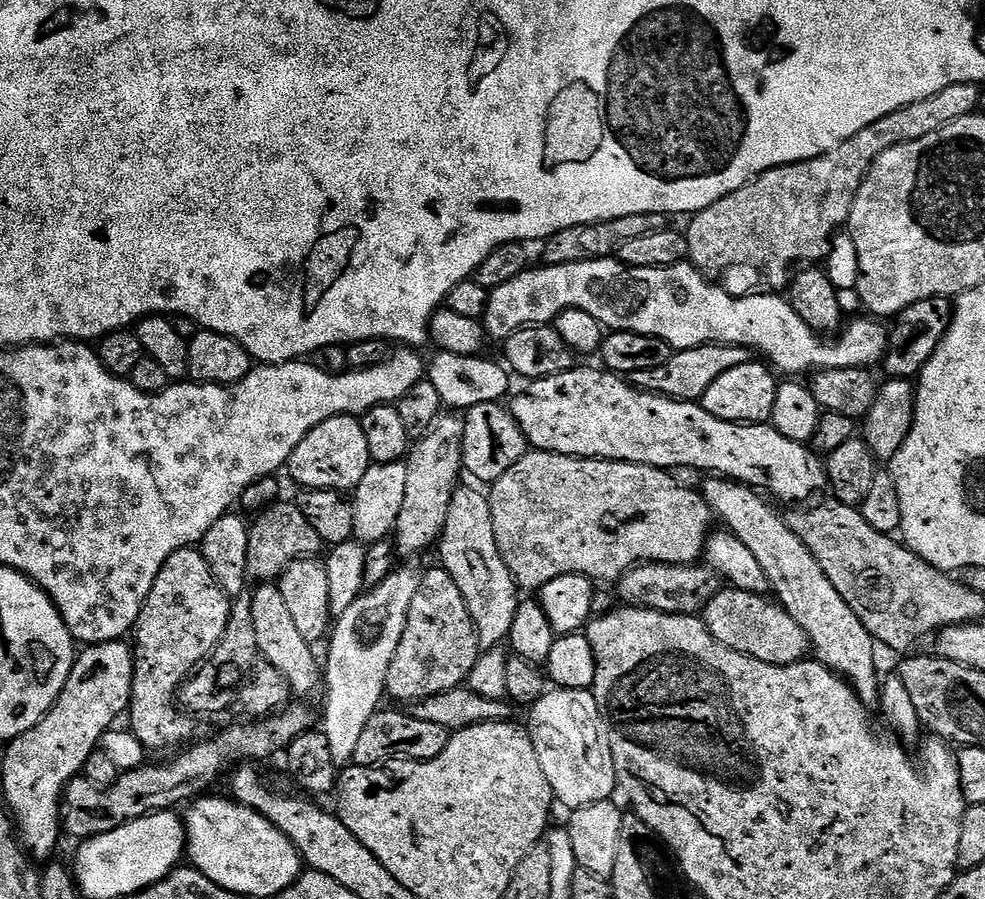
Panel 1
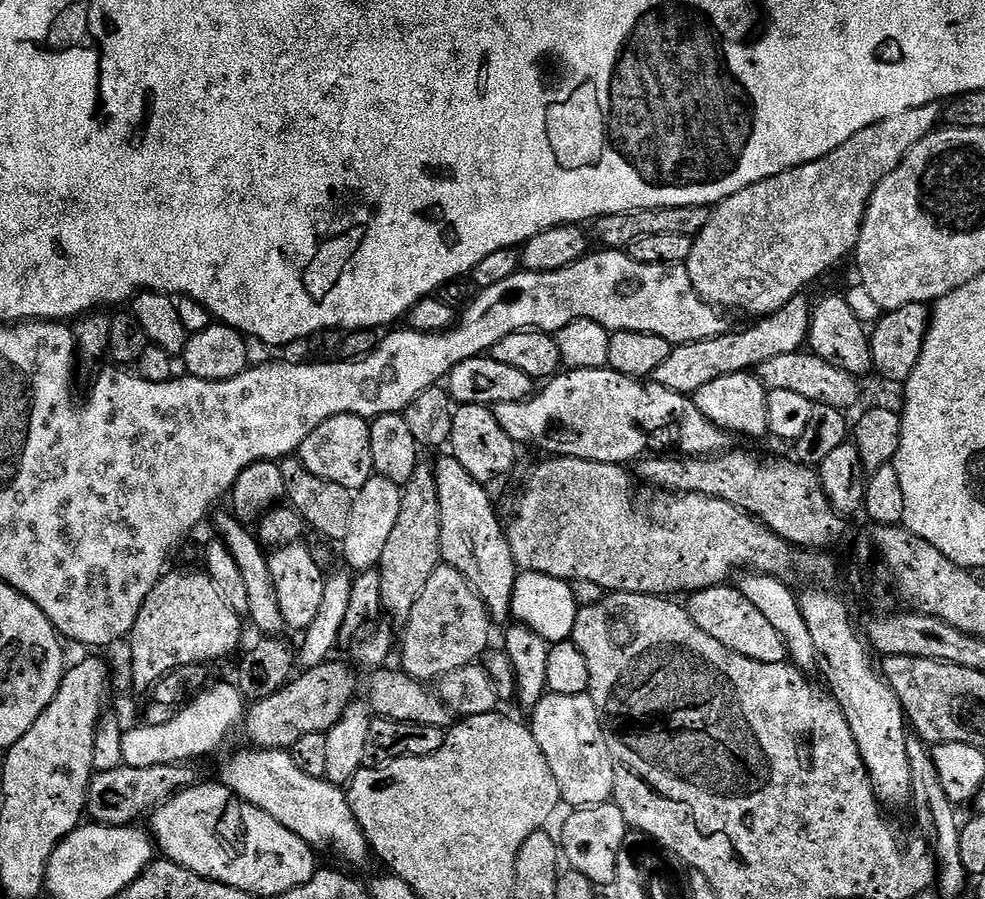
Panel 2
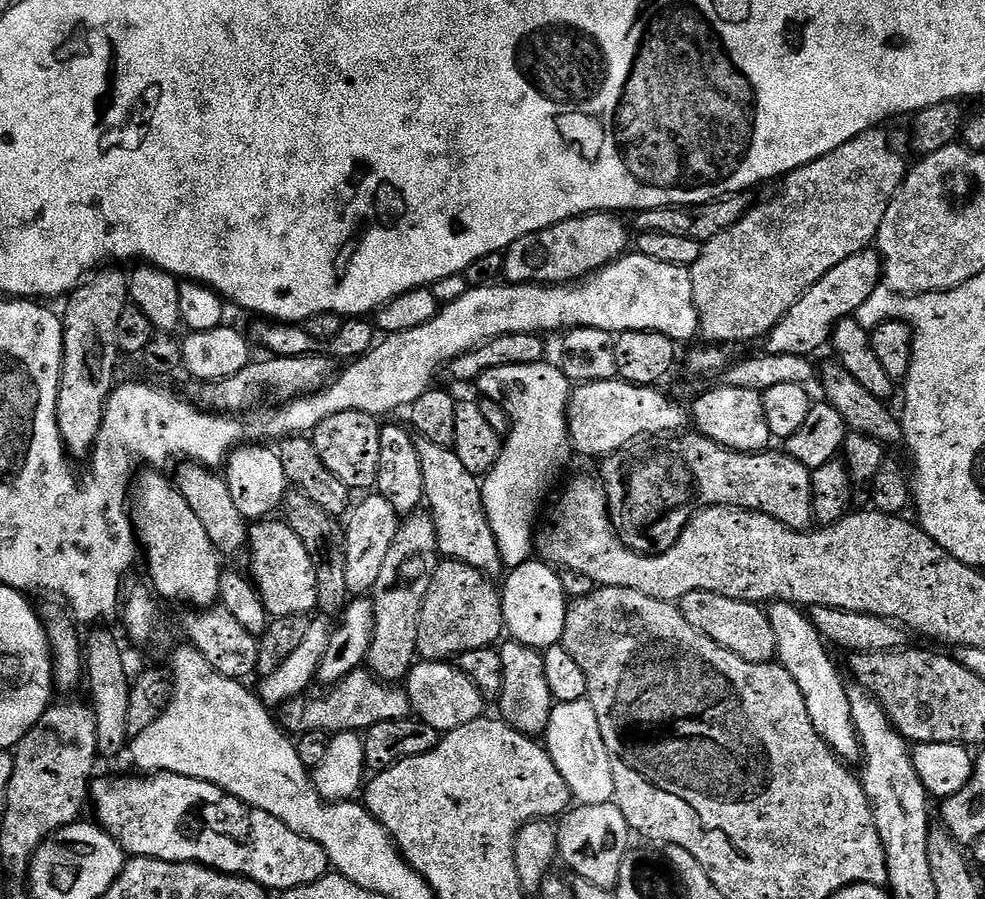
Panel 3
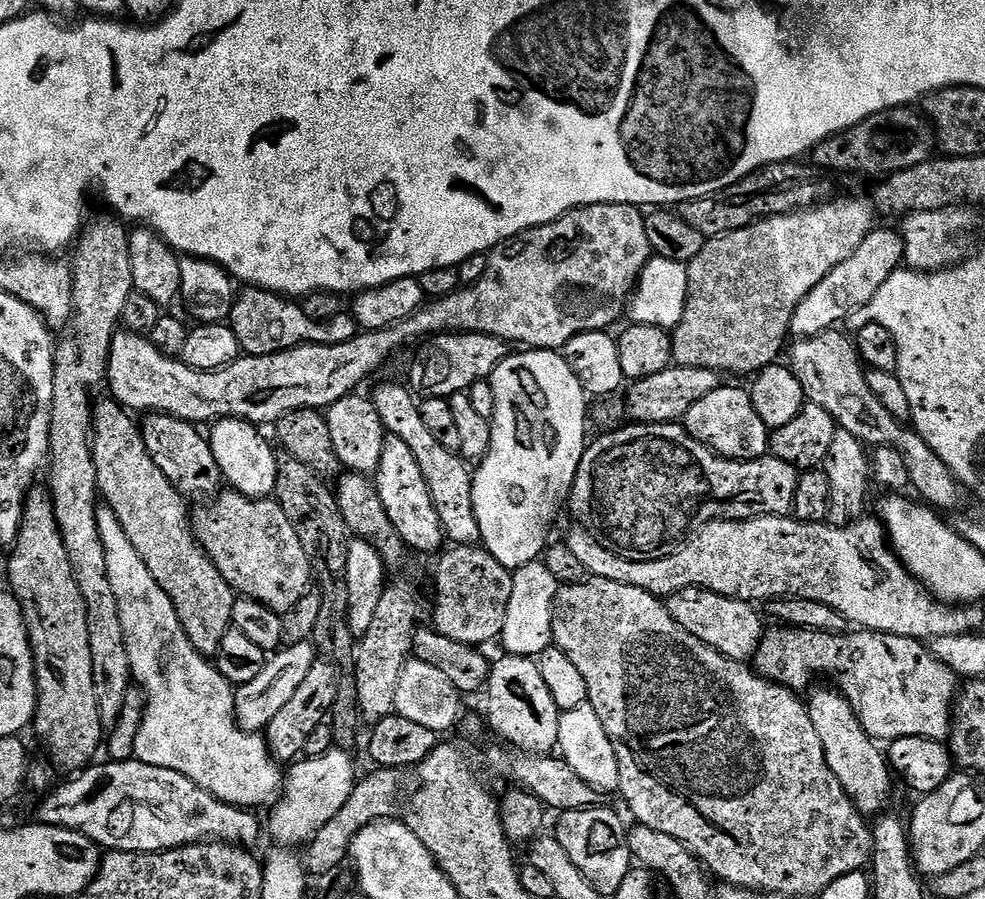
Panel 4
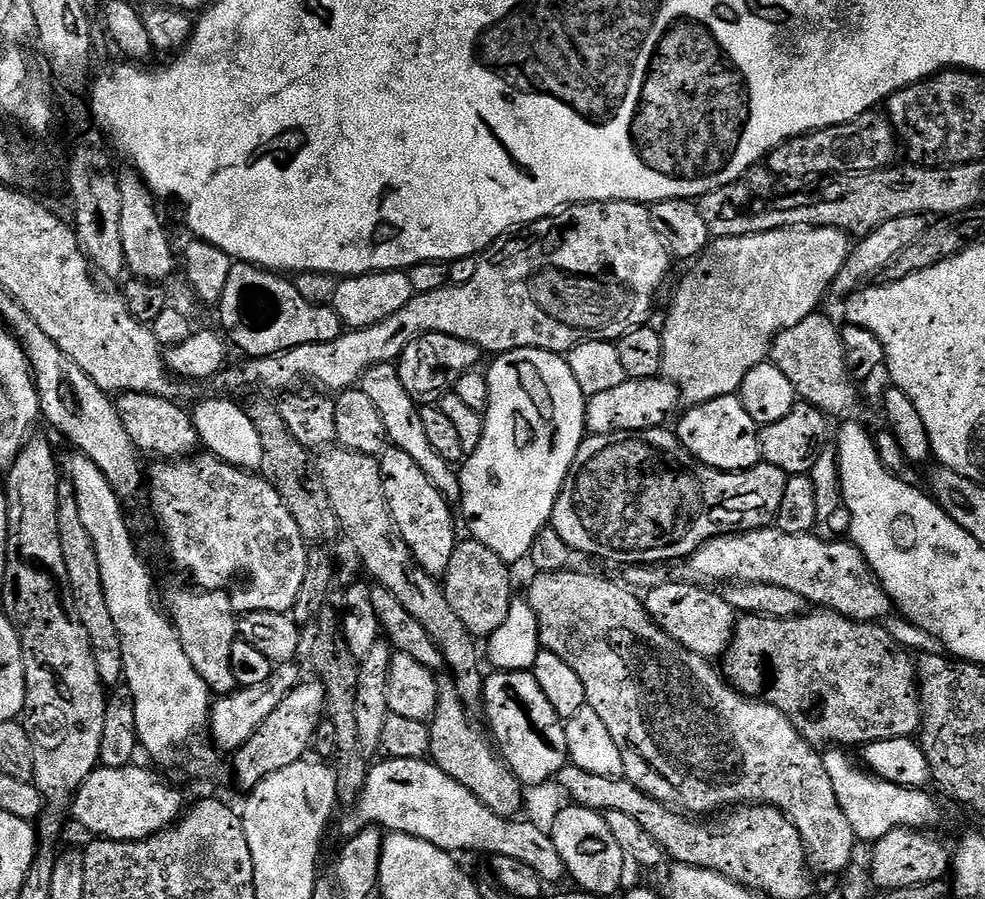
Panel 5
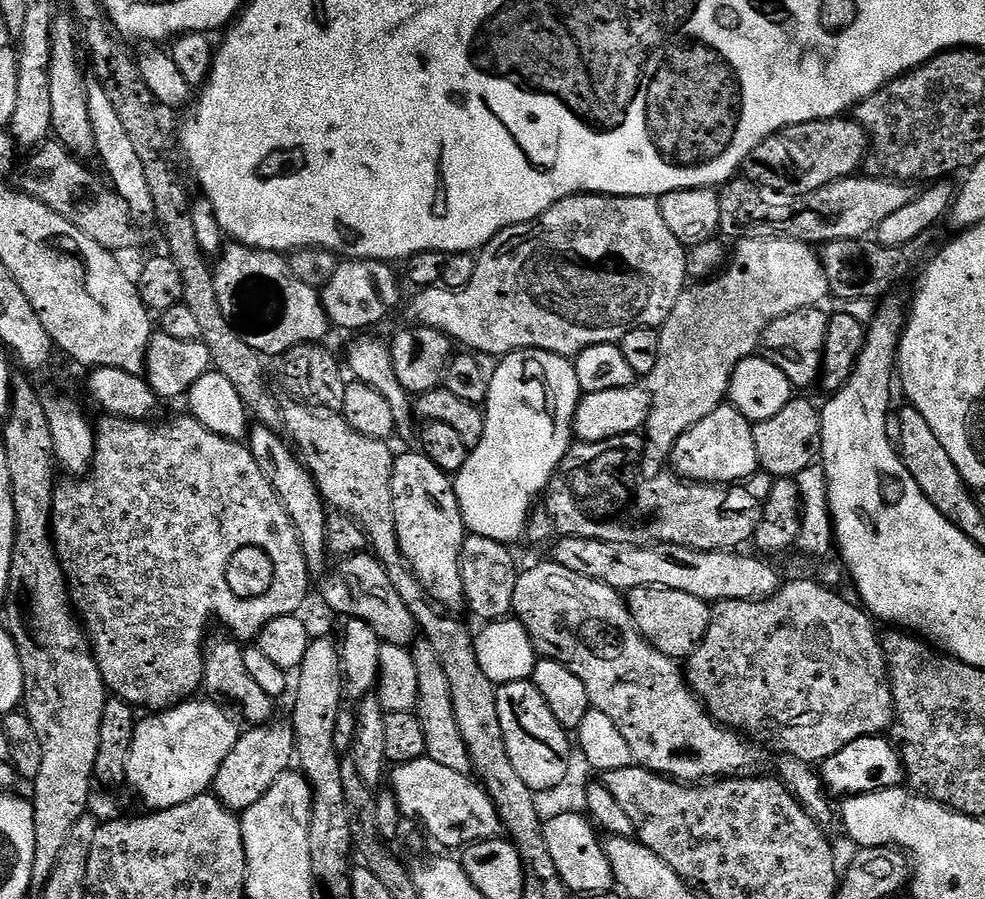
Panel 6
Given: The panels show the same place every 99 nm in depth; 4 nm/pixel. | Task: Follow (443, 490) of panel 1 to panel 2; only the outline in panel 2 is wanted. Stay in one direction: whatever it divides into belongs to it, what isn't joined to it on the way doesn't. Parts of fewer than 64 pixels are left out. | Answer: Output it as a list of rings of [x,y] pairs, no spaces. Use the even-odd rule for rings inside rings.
[[[421,462],[414,470],[412,481],[403,485],[402,510],[398,510],[398,522],[390,534],[390,539],[386,541],[386,550],[382,550],[378,565],[382,578],[380,603],[383,611],[392,612],[393,621],[407,621],[408,613],[414,610],[414,602],[422,598],[422,589],[426,587],[430,574],[434,574],[434,570],[442,563],[441,542],[442,506],[438,506],[436,473],[431,463]]]

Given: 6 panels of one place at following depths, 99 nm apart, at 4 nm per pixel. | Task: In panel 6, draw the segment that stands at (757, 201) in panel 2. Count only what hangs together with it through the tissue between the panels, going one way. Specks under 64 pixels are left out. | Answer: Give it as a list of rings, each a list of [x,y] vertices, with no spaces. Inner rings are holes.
[[[775,236],[774,238],[762,238],[761,240],[741,239],[740,245],[736,248],[736,253],[731,253],[730,259],[727,261],[726,267],[719,274],[701,279],[699,282],[692,282],[685,287],[684,292],[678,298],[678,302],[674,302],[674,310],[670,310],[670,318],[666,318],[666,322],[659,329],[660,345],[658,346],[658,362],[654,366],[652,373],[646,377],[646,391],[652,400],[652,405],[648,411],[648,421],[646,423],[646,452],[647,455],[671,457],[672,448],[678,442],[678,438],[682,434],[686,434],[686,430],[690,430],[690,426],[694,426],[698,422],[702,422],[702,418],[706,418],[706,414],[714,414],[714,410],[718,410],[720,404],[725,403],[728,395],[728,387],[732,381],[732,371],[738,366],[738,362],[742,362],[746,357],[753,355],[760,347],[760,335],[762,330],[766,330],[766,326],[770,322],[774,322],[778,318],[782,318],[791,312],[797,312],[803,308],[815,308],[823,305],[824,299],[829,299],[830,293],[828,283],[826,282],[826,274],[820,265],[820,258],[817,249],[811,244],[805,244],[802,240],[791,240],[785,236]]]

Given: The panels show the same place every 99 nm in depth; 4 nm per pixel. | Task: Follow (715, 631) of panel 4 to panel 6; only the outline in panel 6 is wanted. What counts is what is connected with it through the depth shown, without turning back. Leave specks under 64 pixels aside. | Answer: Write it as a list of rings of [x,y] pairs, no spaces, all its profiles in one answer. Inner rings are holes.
[[[633,588],[626,599],[637,630],[653,647],[677,662],[692,655],[712,621],[713,609],[709,601],[694,598],[694,594],[686,594],[682,590]]]

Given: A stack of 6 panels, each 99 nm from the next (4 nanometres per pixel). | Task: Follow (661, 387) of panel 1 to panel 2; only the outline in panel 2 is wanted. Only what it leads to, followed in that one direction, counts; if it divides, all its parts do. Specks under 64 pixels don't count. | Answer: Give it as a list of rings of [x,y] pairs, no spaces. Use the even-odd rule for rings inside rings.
[[[801,294],[790,298],[790,302],[782,306],[782,310],[773,312],[771,316],[757,319],[749,328],[744,328],[741,332],[729,330],[720,336],[675,345],[670,358],[666,358],[666,362],[662,362],[658,370],[654,370],[651,379],[658,386],[666,386],[666,390],[695,397],[696,392],[702,390],[702,386],[714,382],[714,378],[756,370],[762,362],[770,362],[770,358],[778,358],[778,354],[794,354],[801,351],[808,342],[810,300],[806,297],[807,295]]]

